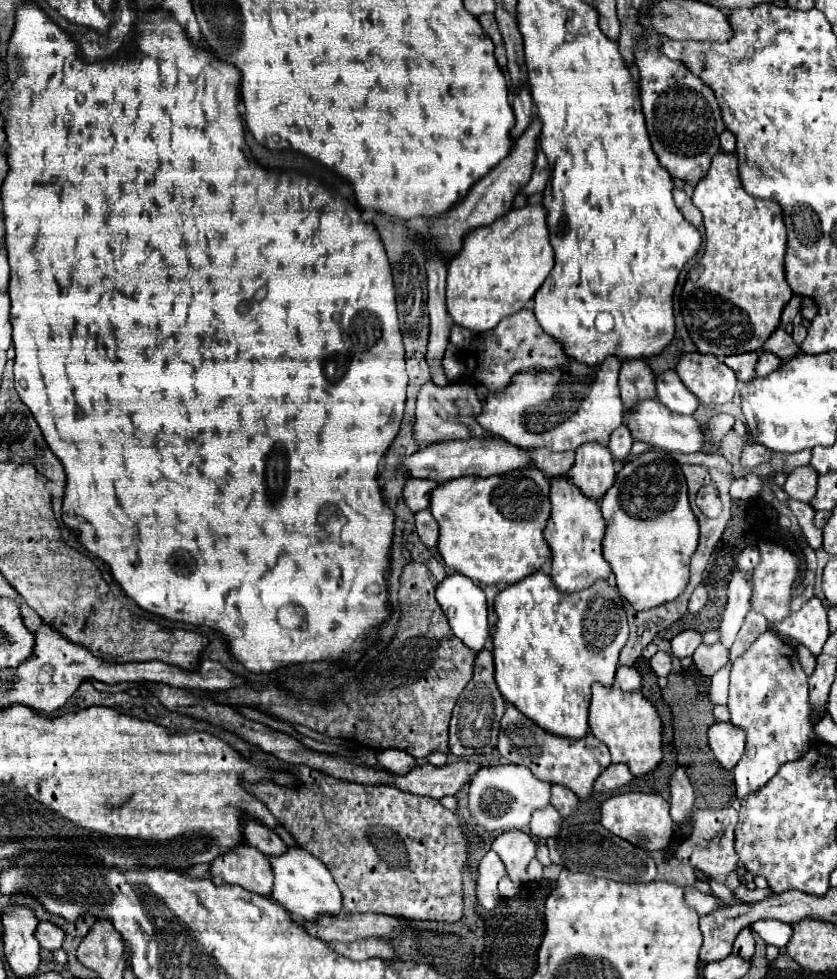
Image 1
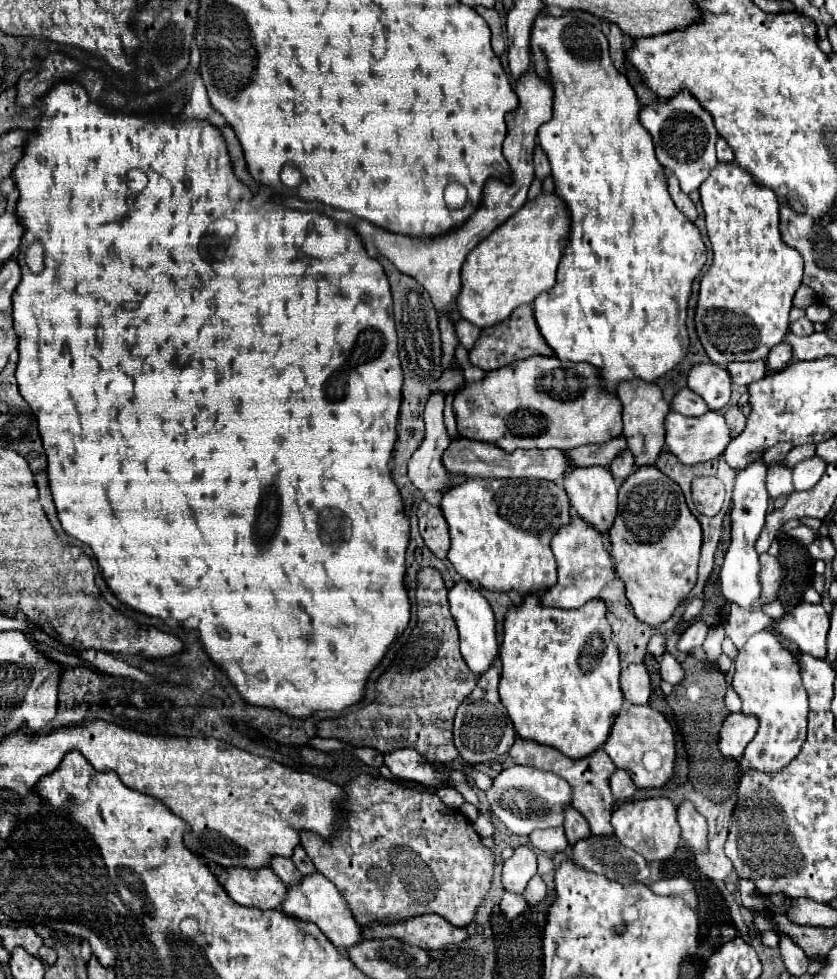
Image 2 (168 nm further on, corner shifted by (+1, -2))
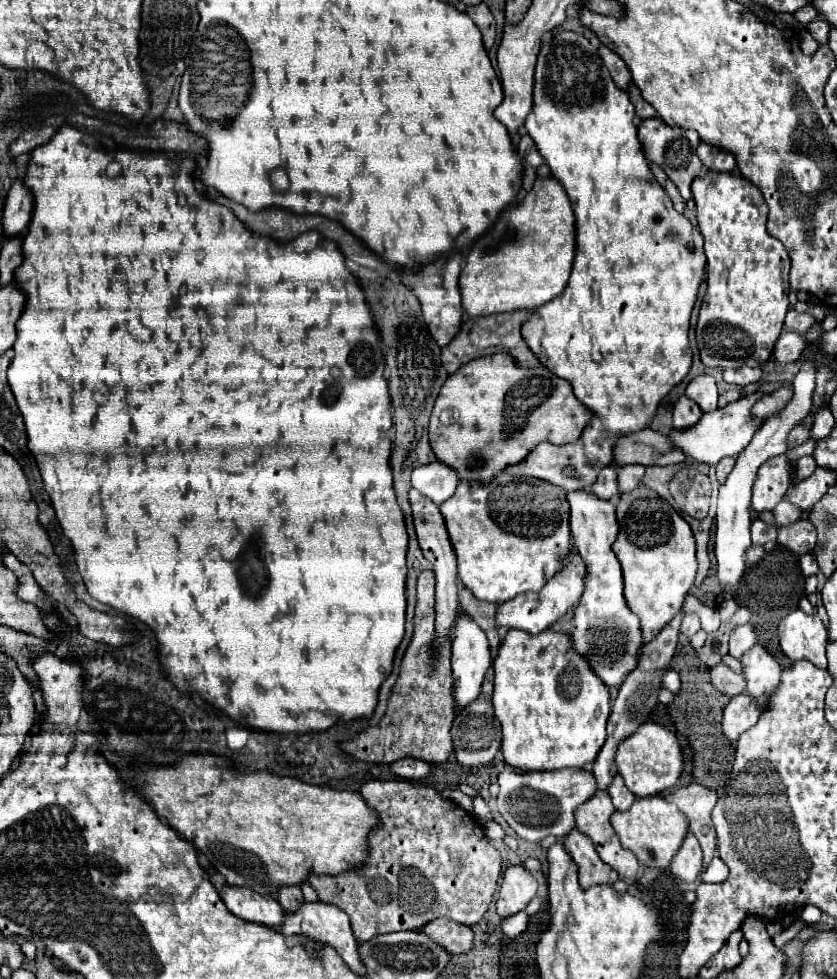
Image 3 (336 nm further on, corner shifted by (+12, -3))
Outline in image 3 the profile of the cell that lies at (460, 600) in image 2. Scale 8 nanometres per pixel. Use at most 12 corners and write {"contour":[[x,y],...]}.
{"contour":[[459,616],[453,628],[455,712],[481,692],[491,654],[487,636]]}

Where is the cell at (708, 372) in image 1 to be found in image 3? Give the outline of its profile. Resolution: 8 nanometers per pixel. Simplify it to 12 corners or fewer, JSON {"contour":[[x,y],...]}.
{"contour":[[693,378],[685,396],[695,400],[703,412],[717,408],[715,378]]}

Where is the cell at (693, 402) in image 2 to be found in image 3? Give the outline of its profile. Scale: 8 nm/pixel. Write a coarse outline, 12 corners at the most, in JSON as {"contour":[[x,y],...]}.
{"contour":[[681,396],[673,408],[673,426],[687,430],[699,422],[701,408]]}

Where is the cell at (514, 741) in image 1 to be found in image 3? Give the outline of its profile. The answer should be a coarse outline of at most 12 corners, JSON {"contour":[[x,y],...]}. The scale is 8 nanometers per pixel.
{"contour":[[597,790],[575,810],[577,830],[621,880],[639,862],[621,846],[609,822],[615,806]]}

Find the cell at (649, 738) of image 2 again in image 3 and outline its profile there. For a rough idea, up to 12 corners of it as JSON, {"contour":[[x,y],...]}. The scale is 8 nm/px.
{"contour":[[645,722],[615,762],[639,798],[671,788],[683,772],[677,736]]}

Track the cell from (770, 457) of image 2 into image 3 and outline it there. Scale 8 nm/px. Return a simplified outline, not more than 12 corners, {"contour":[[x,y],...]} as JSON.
{"contour":[[799,424],[789,434],[789,448],[811,438],[811,426]]}

